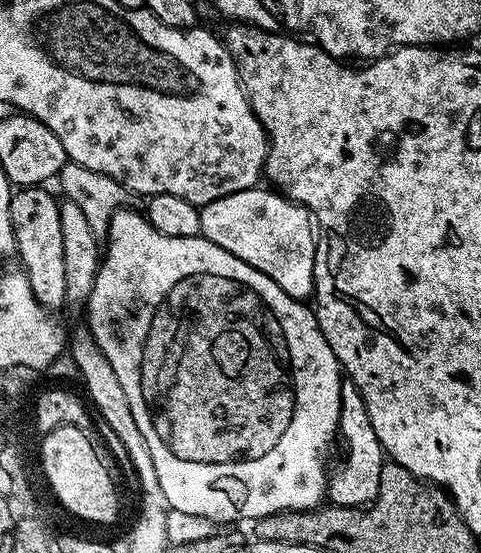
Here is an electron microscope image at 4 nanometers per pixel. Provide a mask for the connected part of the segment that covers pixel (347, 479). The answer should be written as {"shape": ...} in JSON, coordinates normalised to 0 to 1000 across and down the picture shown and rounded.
{"shape":[[[730,689],[707,694],[703,787],[709,796],[715,792],[715,832],[699,854],[694,850],[688,854],[680,901],[703,917],[763,917],[782,902],[802,825],[798,808],[786,797],[786,783],[778,783],[778,769],[769,769],[769,747],[761,740],[761,725],[753,725],[753,711]]]}

